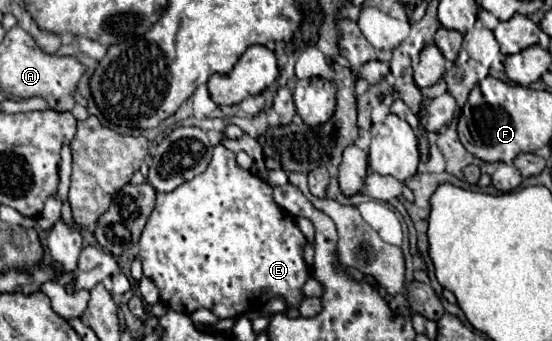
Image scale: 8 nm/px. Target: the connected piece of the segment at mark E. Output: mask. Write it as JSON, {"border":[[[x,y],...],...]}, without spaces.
{"border":[[[224,145],[214,147],[208,169],[192,181],[182,183],[172,193],[160,193],[156,207],[140,237],[140,261],[144,275],[160,289],[160,301],[180,313],[190,315],[204,307],[216,317],[238,317],[260,311],[270,299],[282,297],[288,307],[298,307],[304,299],[304,283],[310,269],[302,257],[306,237],[296,227],[294,217],[272,201],[272,187],[250,171],[236,165],[236,155]]]}

